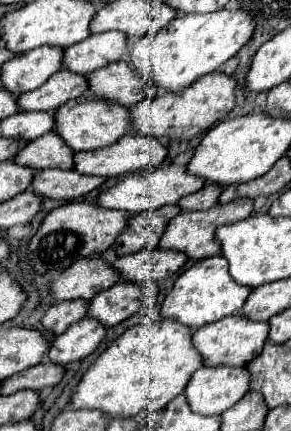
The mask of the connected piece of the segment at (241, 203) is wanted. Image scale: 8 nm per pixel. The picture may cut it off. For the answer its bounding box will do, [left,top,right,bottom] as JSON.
[159,198,253,262]

